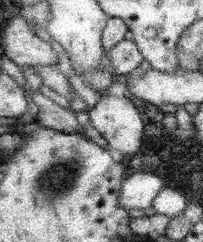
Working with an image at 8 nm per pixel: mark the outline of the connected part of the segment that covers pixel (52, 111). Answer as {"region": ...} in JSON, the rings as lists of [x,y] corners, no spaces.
{"region":[[[29,90],[32,100],[39,106],[37,122],[60,132],[84,135],[83,126],[78,123],[73,110],[58,105],[39,90]]]}

